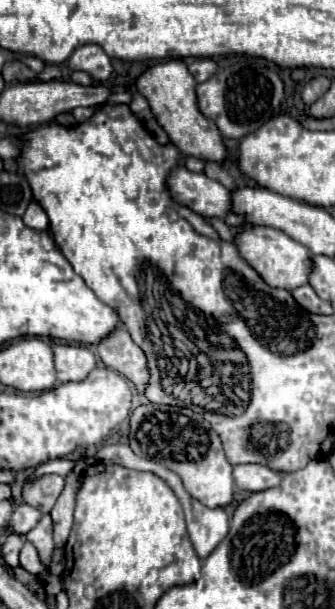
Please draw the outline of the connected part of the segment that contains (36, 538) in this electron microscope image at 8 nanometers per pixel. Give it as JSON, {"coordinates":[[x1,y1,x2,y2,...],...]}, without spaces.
{"coordinates":[[44,513,42,519,38,521,38,525,26,533,26,539,30,543,36,545,36,549,40,551,40,559,44,563,50,561,50,555,52,555,52,549,54,549,54,541,52,541,52,519,50,519,50,513]]}

